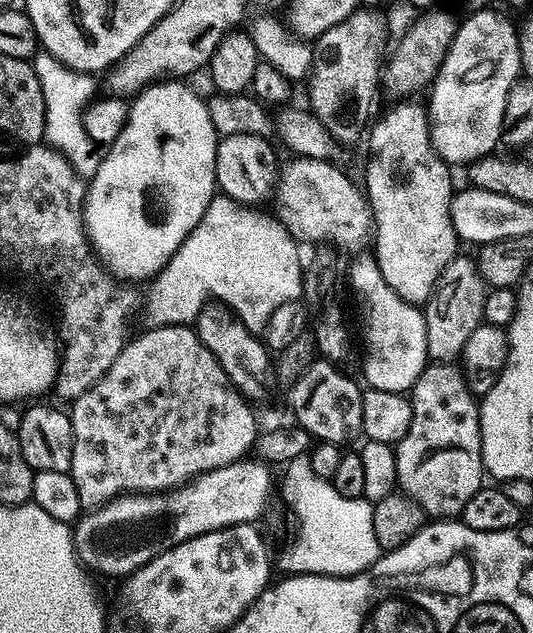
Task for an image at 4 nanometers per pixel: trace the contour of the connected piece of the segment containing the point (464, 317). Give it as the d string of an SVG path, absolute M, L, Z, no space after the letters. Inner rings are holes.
M455 255L454 259L448 262L448 266L442 271L442 277L438 279L434 286L434 292L424 305L426 354L436 364L450 364L457 361L464 350L464 342L468 342L469 336L472 335L472 330L476 330L476 326L484 323L482 315L484 314L484 302L486 301L488 285L478 273L477 263L471 257L469 260L468 257L462 255Z

